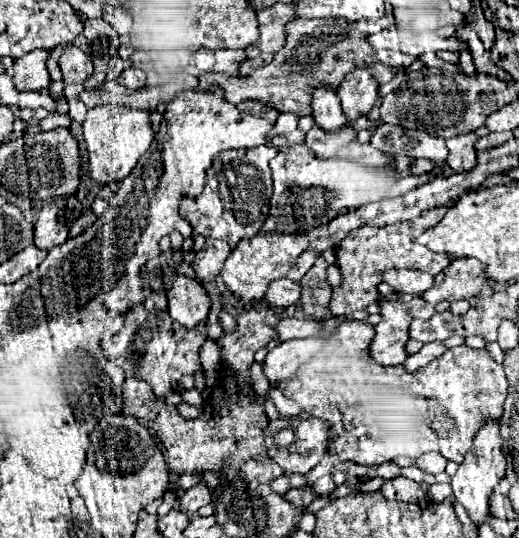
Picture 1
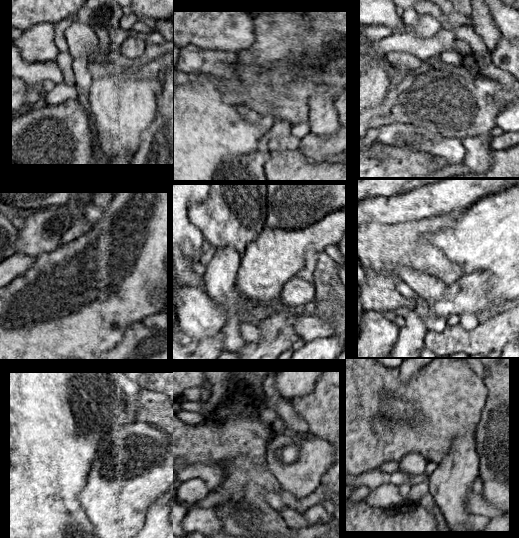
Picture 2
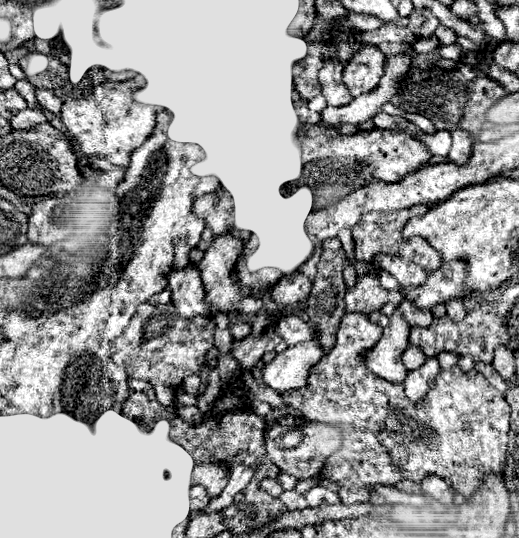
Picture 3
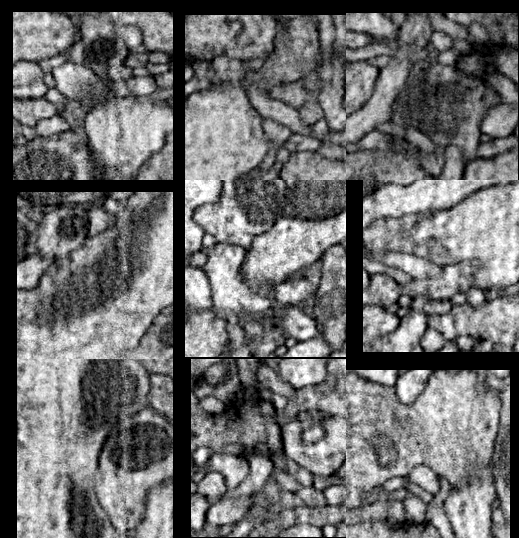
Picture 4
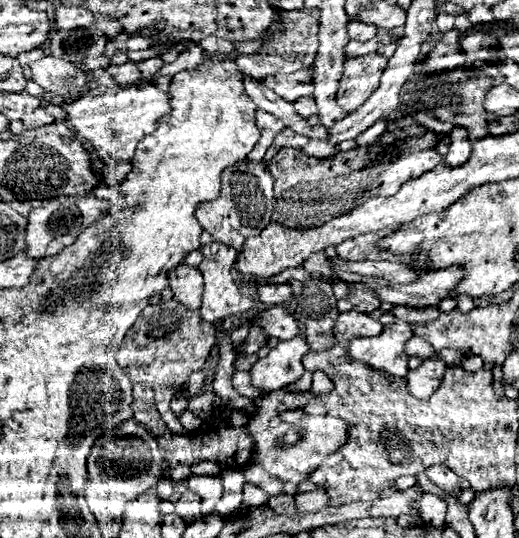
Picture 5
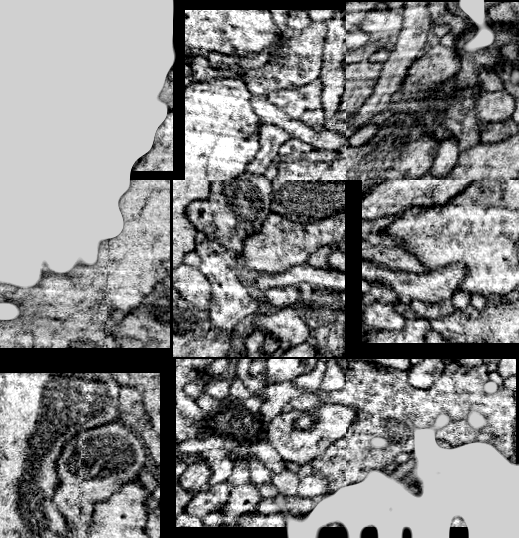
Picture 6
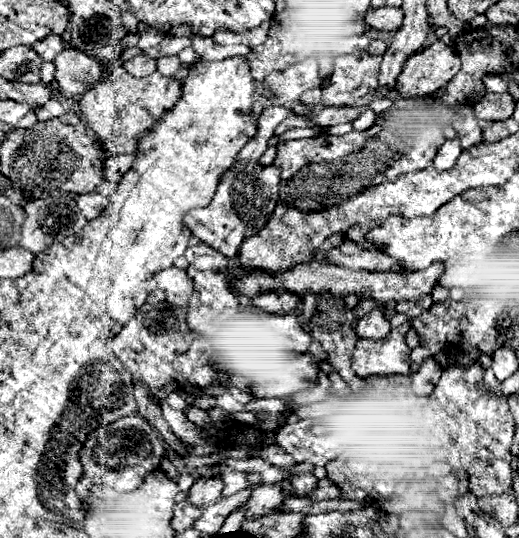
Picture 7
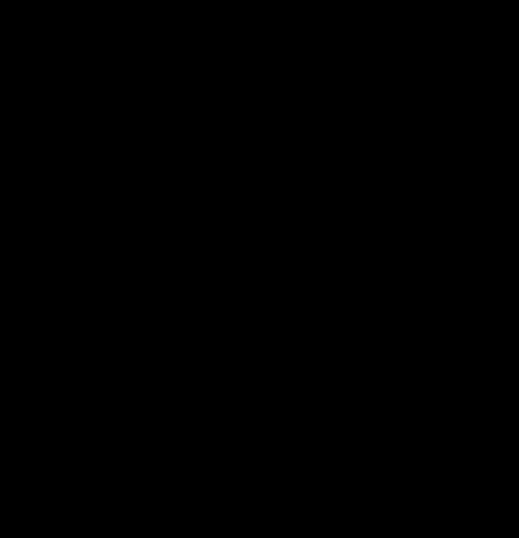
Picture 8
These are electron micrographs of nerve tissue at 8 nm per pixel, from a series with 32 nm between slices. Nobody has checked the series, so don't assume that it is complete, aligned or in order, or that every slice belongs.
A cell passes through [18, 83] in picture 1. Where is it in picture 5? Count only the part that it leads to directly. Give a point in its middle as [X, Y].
[4, 74]

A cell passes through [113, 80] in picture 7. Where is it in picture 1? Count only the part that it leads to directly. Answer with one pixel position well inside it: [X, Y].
[116, 138]

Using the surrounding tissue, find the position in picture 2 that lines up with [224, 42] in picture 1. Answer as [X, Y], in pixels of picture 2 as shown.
[212, 42]

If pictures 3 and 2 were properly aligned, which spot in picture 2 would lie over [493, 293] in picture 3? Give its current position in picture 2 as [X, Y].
[507, 305]

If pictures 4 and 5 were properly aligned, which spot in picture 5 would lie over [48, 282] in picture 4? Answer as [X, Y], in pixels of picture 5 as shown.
[37, 280]

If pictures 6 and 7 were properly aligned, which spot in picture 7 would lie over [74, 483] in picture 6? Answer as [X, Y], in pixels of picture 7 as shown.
[96, 474]

